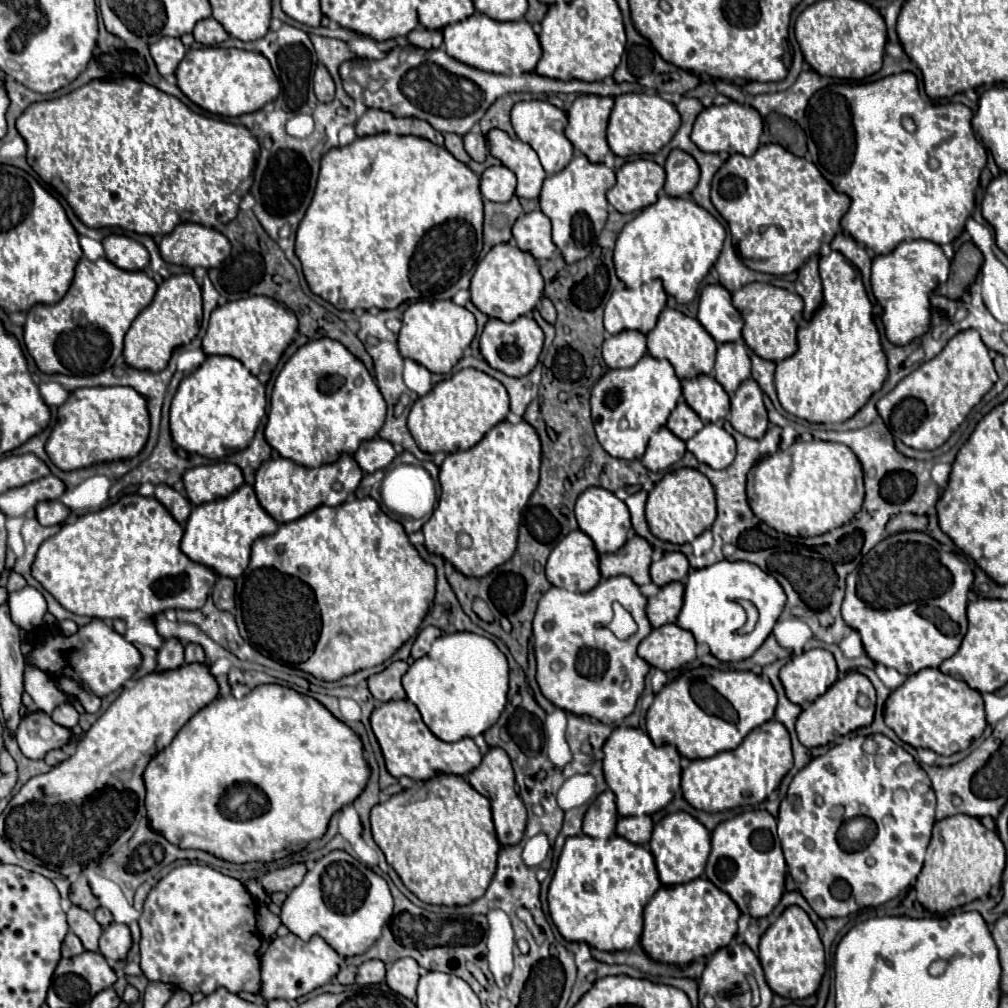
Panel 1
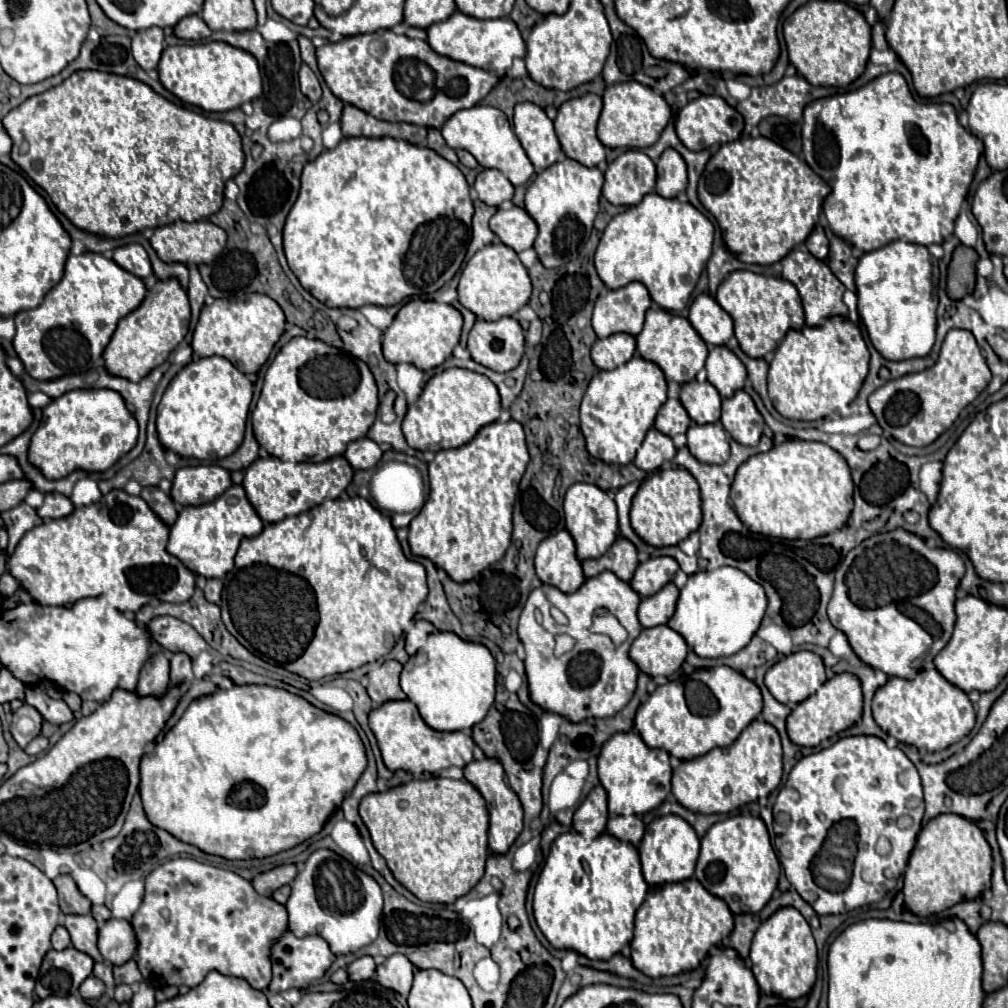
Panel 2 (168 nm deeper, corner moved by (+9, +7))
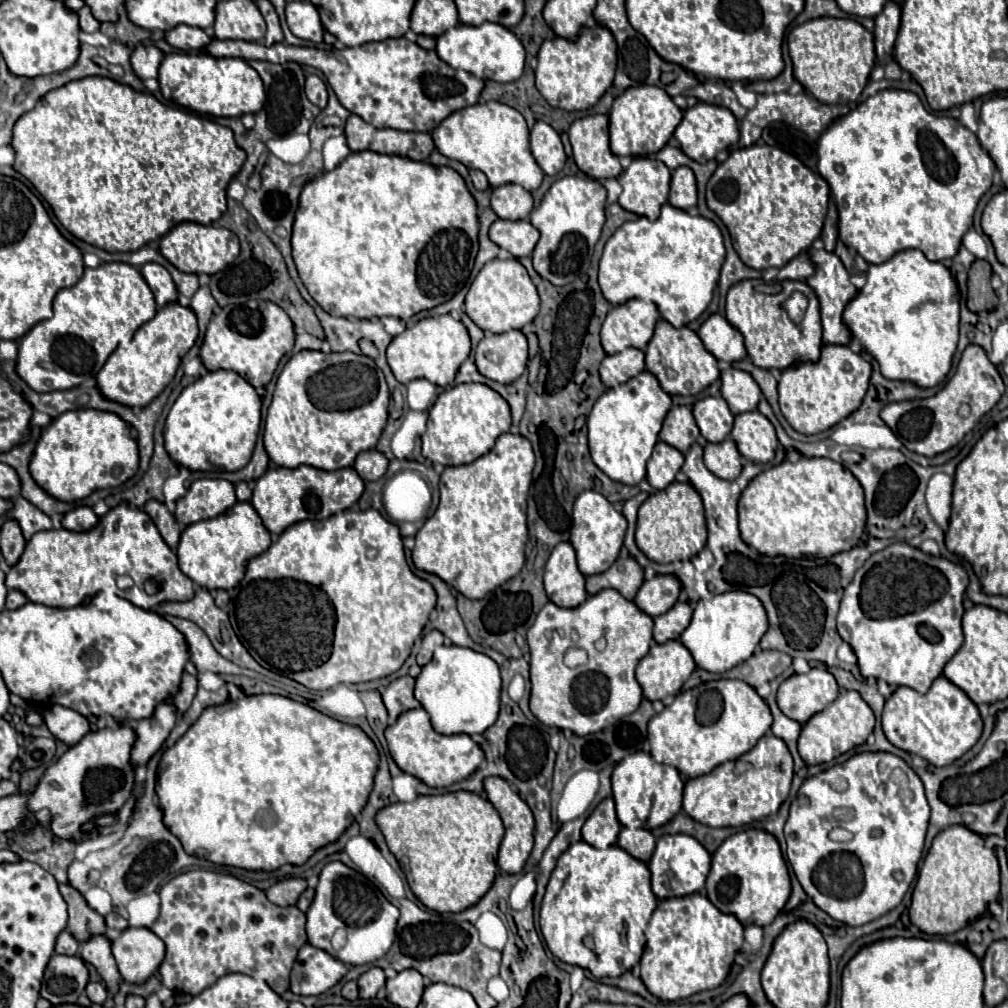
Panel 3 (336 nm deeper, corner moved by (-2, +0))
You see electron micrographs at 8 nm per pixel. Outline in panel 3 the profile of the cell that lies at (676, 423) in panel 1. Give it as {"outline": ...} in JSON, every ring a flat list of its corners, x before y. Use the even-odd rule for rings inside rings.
{"outline":[[673,406,663,420,659,438,679,452,687,452,689,446,699,438,699,428,691,410,687,406]]}

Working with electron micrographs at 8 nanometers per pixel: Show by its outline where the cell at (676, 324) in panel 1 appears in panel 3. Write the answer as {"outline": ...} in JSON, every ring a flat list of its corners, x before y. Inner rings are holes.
{"outline":[[659,320,655,326,655,334,649,340,645,352,645,368,659,380,661,388,671,396,699,394,719,378,719,364,715,356,705,350,701,338,687,326,675,328,667,320]]}

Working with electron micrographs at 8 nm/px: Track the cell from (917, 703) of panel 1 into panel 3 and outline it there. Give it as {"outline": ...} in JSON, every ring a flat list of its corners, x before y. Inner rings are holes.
{"outline":[[939,676,927,694,919,694,907,686,899,686,883,710,883,732,887,740,909,752,925,758,933,766,947,766,961,758,981,736,983,720,977,706,969,696,951,684,945,676]]}

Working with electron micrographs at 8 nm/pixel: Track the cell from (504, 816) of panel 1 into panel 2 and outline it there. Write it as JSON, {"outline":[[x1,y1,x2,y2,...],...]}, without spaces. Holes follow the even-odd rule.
{"outline":[[484,757,482,761,472,761,464,767,464,777,482,793,488,803,490,813,490,829,488,829,488,847,492,853,506,853,514,839,522,831,522,805,518,795,504,783,504,769,498,759]]}

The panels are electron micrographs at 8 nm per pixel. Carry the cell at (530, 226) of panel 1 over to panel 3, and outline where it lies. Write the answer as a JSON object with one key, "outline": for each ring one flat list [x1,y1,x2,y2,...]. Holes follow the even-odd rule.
{"outline":[[495,220,489,228,489,238,499,246,509,250,515,258,531,256,539,232,531,226,529,220]]}

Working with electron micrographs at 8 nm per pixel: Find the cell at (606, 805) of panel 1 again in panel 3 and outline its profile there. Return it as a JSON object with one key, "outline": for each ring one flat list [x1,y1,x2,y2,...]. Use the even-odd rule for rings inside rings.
{"outline":[[605,798,585,820,581,828,581,836,587,844,595,848,607,848,615,844,619,830,621,830,621,824,615,814,613,798]]}

